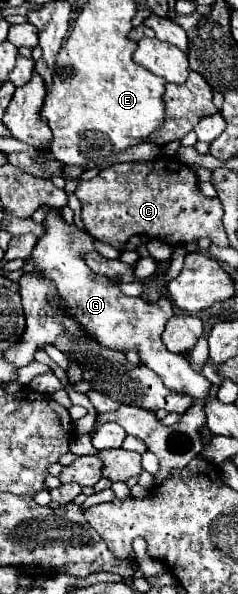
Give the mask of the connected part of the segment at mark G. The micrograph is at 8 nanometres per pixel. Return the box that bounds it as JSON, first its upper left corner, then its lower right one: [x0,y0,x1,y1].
[25,211,211,399]

